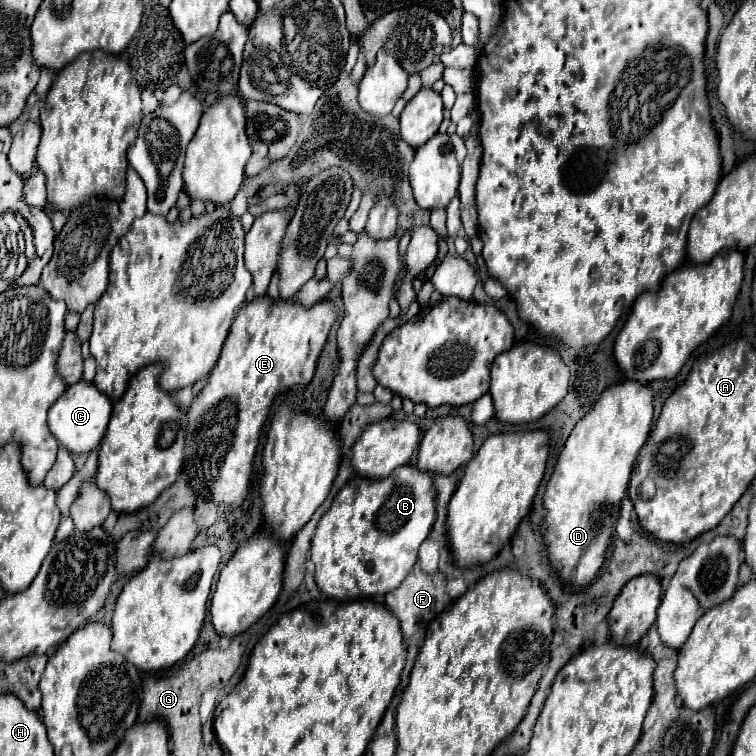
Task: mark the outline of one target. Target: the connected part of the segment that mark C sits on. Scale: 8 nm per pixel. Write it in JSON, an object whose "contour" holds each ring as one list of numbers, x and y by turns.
{"contour":[[84,380,66,388,66,392,56,400,56,404,48,412,48,426,54,438,72,454,88,454,100,446,100,440,106,434,108,420,112,414,112,400,98,392,94,384]]}

